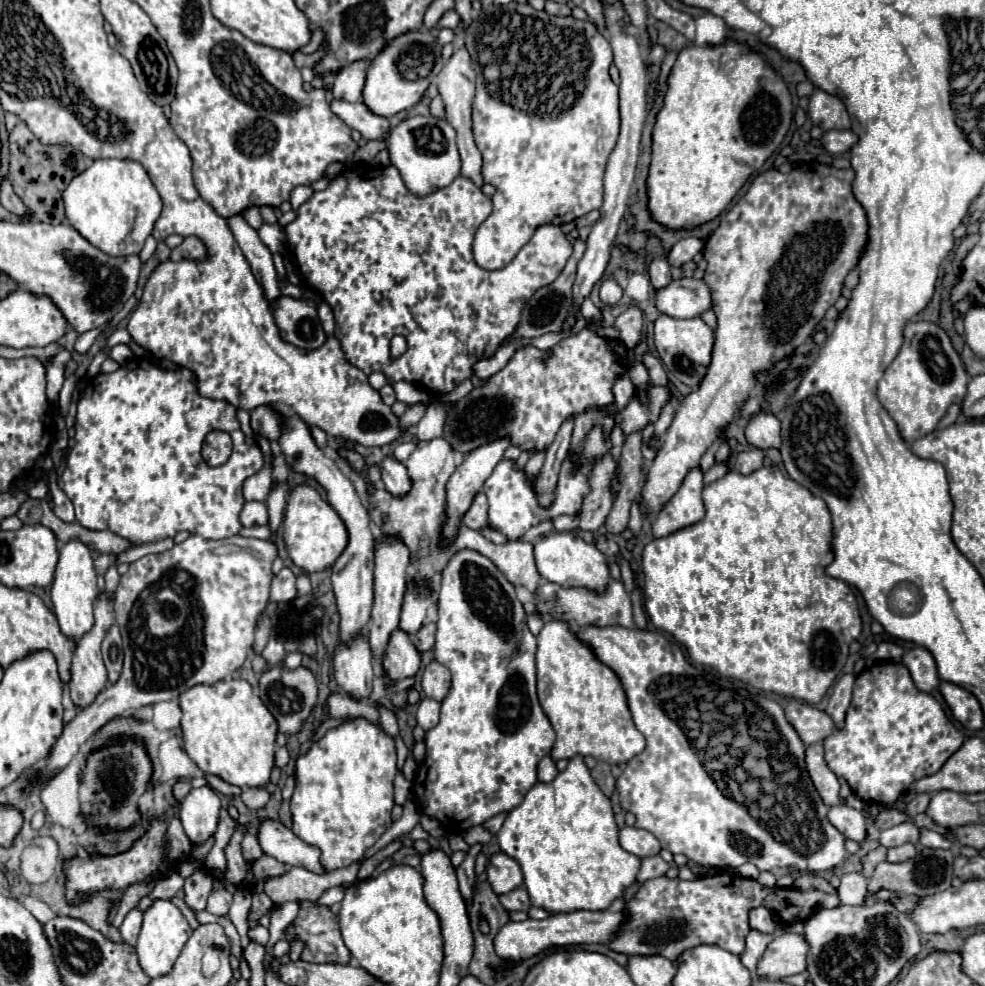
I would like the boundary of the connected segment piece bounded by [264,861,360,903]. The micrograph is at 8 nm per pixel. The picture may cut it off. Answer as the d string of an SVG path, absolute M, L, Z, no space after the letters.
M352 863L344 869L328 871L328 873L312 873L304 867L290 867L286 875L278 879L270 879L264 885L264 893L274 903L286 903L286 901L316 901L322 891L336 887L340 883L352 883L356 879L360 863Z

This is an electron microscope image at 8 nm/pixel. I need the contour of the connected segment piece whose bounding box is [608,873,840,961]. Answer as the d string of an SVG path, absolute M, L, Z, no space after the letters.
M720 873L712 877L700 877L694 881L658 877L646 881L634 899L624 903L624 909L630 913L630 919L620 929L618 937L608 943L614 951L626 955L664 955L670 961L690 947L708 943L728 949L734 955L744 951L744 937L750 931L748 911L752 907L768 907L782 923L794 923L808 919L820 907L836 907L840 901L836 895L826 895L816 889L798 891L798 889L766 889L758 881L744 879L730 873Z

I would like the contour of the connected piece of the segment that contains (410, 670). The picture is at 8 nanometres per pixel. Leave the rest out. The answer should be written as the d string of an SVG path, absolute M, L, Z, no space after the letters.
M396 629L396 633L392 633L392 637L388 639L384 657L380 661L380 669L384 669L384 675L388 679L400 681L406 677L414 677L418 667L420 667L420 653L410 641L410 635Z

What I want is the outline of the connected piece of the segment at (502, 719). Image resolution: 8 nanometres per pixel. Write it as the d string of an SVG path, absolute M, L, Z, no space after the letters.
M460 551L454 553L452 559L448 561L446 569L442 571L442 585L438 591L438 633L436 633L436 645L434 645L434 655L436 661L446 665L452 673L452 687L448 691L448 695L442 699L442 713L440 713L440 723L434 729L426 731L424 743L426 743L426 757L418 768L414 783L414 797L420 803L422 811L434 819L438 819L446 831L454 833L464 833L470 827L482 825L486 819L498 815L498 813L508 813L512 811L516 805L520 805L520 801L524 801L524 793L528 793L528 789L538 781L538 763L542 761L544 755L550 753L552 745L554 745L554 731L552 725L548 721L548 717L544 715L538 697L536 697L536 665L534 665L534 655L518 655L516 647L520 643L522 637L522 623L526 619L526 613L522 609L522 603L518 601L516 593L514 593L514 585L510 581L506 581L506 577L496 569L496 565L492 561L488 561L488 557L476 553L476 551Z

